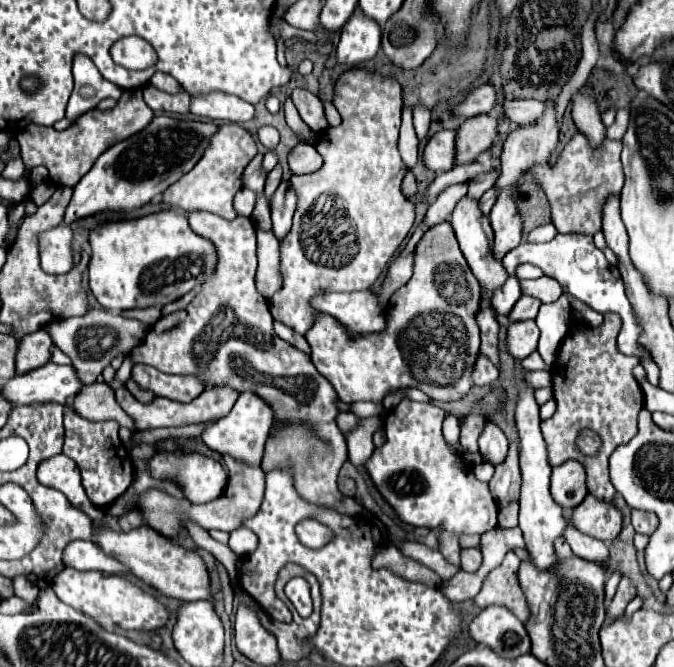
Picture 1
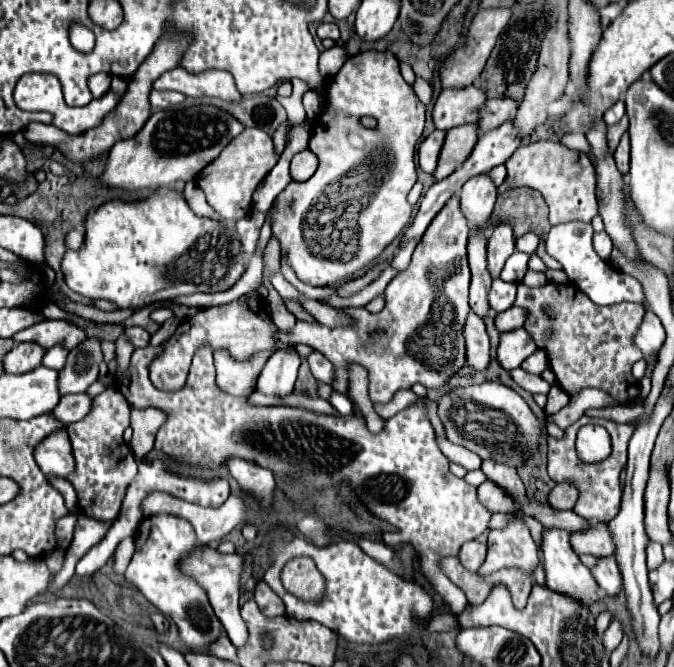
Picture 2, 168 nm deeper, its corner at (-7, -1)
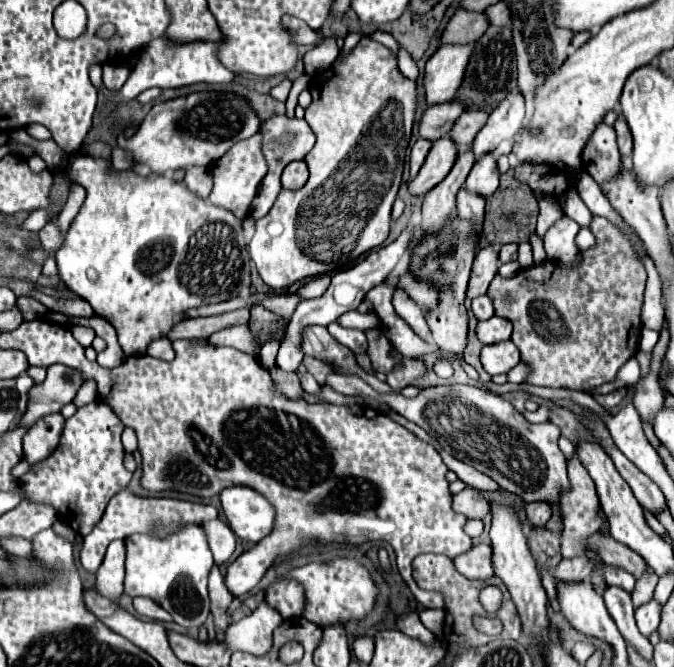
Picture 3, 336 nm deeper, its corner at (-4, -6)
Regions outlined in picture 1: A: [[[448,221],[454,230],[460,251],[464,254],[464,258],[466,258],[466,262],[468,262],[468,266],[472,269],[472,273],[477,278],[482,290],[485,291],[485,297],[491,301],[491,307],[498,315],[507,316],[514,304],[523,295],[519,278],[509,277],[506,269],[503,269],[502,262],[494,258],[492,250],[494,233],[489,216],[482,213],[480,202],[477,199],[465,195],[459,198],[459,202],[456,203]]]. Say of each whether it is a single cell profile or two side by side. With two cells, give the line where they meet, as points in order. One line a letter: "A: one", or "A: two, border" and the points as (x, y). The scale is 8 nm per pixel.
A: two, border (509, 277), (490, 295), (490, 299)

